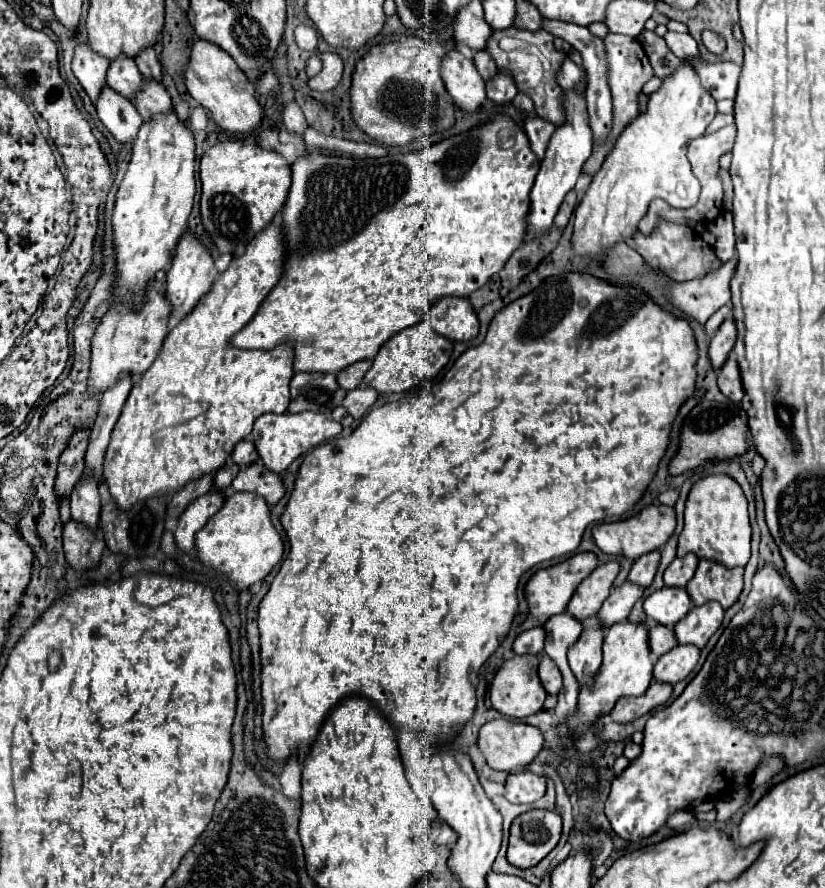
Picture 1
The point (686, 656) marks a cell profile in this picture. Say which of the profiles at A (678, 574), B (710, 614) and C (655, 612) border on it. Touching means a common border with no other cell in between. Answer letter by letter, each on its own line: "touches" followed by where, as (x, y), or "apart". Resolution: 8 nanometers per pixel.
A: apart
B: touches (690, 643)
C: apart

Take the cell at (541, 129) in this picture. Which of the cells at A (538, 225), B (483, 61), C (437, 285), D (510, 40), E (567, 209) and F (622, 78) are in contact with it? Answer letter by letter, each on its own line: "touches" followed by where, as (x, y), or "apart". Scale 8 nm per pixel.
A: touches (548, 144)
B: apart
C: touches (529, 144)
D: touches (546, 121)
E: apart
F: apart

